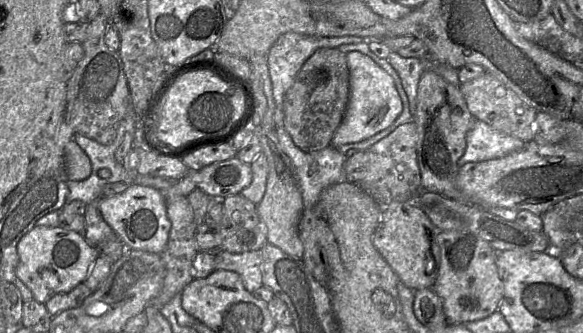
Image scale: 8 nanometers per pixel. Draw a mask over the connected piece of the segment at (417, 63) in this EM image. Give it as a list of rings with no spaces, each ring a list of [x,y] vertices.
[[[391,51],[387,57],[388,62],[398,73],[403,88],[408,96],[410,111],[414,119],[417,109],[417,92],[420,77],[426,70],[425,62],[416,57],[403,57]]]

